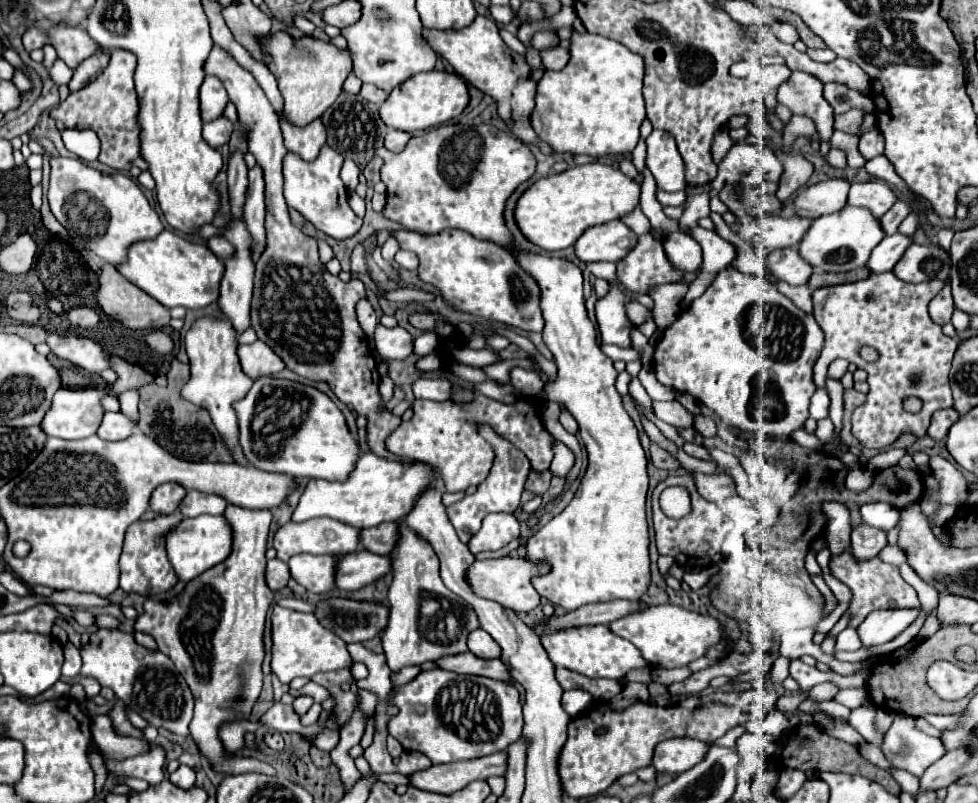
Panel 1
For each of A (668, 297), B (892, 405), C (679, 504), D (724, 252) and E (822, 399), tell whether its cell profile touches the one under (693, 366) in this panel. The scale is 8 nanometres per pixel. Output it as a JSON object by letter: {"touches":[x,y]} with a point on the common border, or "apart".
{"A":{"touches":[672,321]},"B":{"touches":[820,351]},"C":"apart","D":{"touches":[707,286]},"E":{"touches":[810,402]}}

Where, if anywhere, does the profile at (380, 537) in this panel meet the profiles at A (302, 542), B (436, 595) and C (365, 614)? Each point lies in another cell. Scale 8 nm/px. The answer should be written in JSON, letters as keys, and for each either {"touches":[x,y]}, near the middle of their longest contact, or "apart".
{"A":{"touches":[360,537]},"B":{"touches":[400,538]},"C":"apart"}

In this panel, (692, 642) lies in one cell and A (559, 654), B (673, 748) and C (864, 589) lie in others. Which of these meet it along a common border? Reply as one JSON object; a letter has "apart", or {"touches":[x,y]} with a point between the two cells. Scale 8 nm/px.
{"A":{"touches":[630,642]},"B":"apart","C":"apart"}

